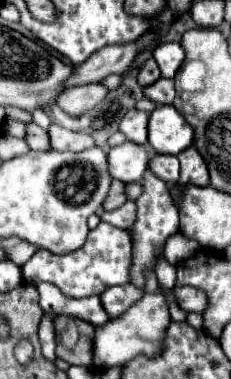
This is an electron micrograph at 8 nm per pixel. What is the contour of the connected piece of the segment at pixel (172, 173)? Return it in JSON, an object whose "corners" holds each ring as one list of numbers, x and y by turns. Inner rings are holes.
{"corners":[[154,154,150,158,148,168,152,170,152,174,156,174,160,180,164,180,168,184,176,184,178,182,178,158,176,156]]}

